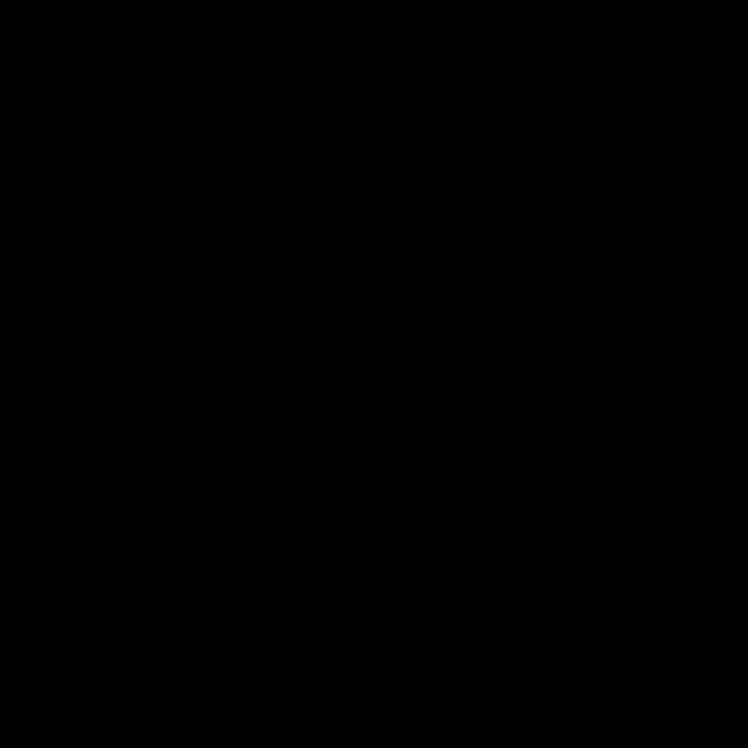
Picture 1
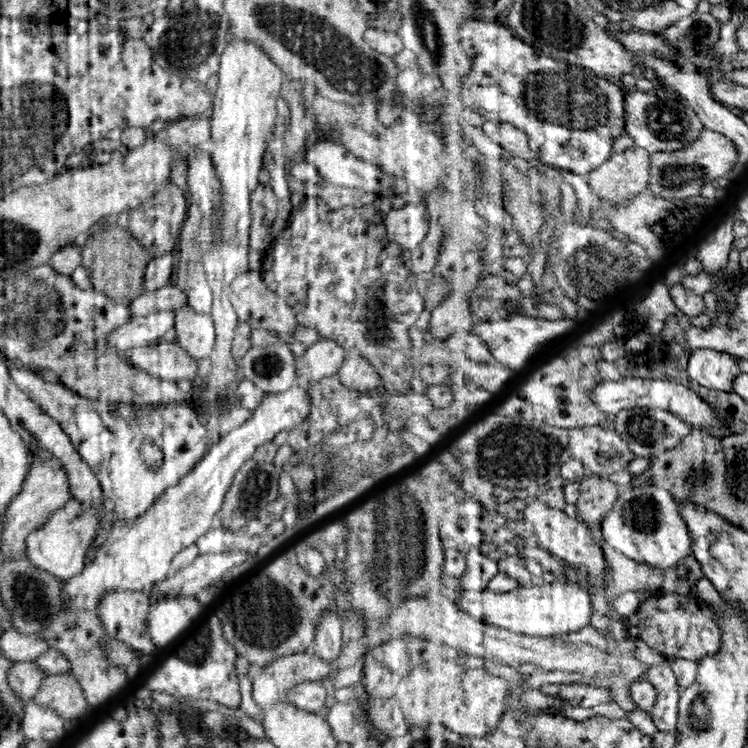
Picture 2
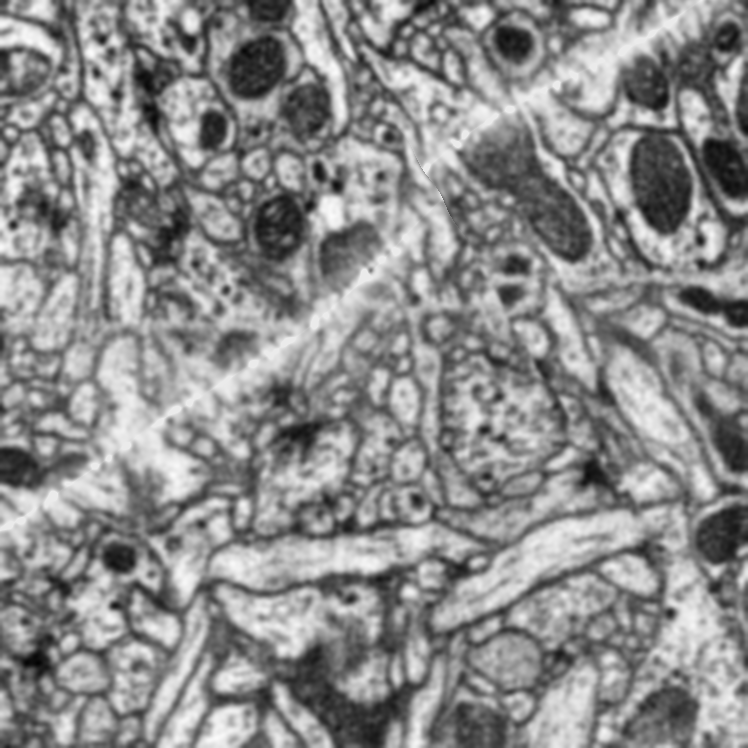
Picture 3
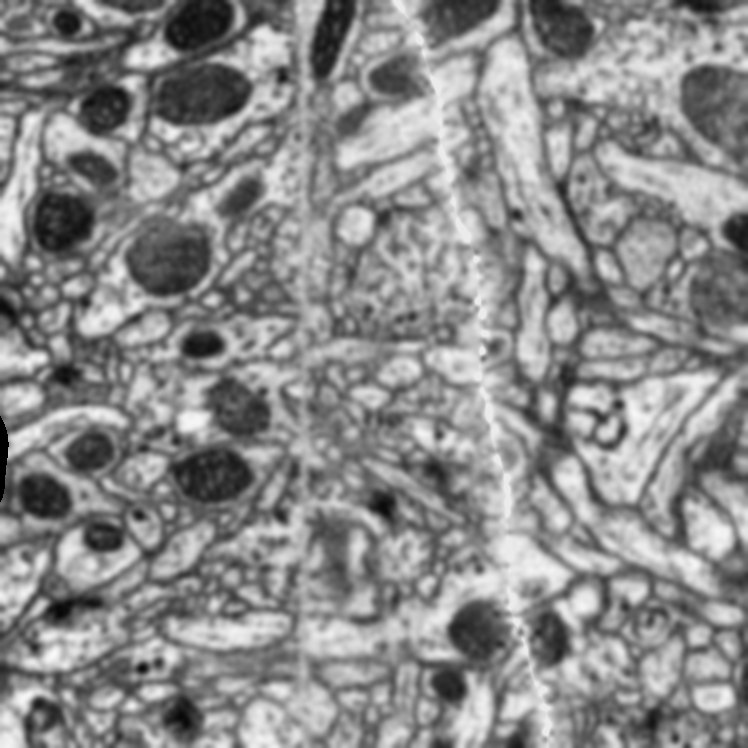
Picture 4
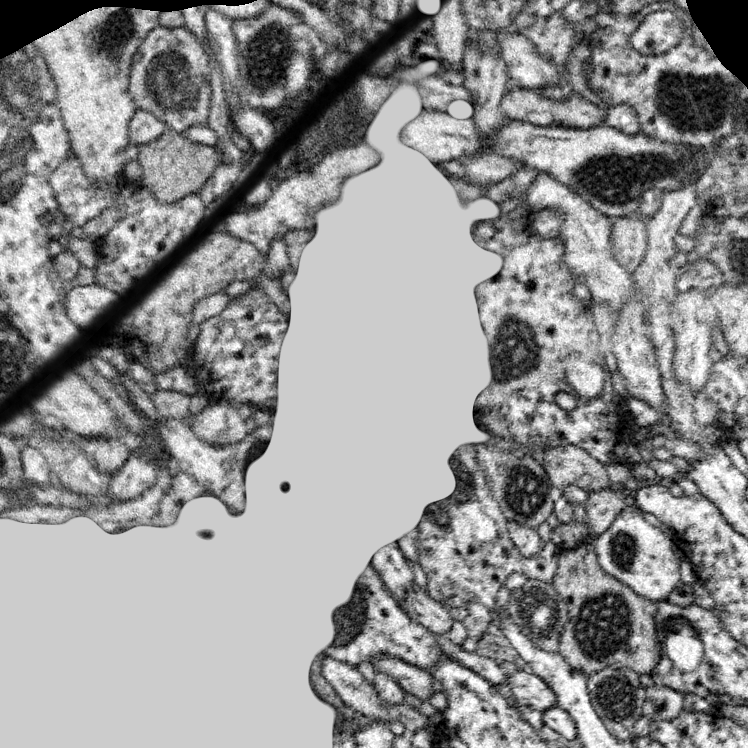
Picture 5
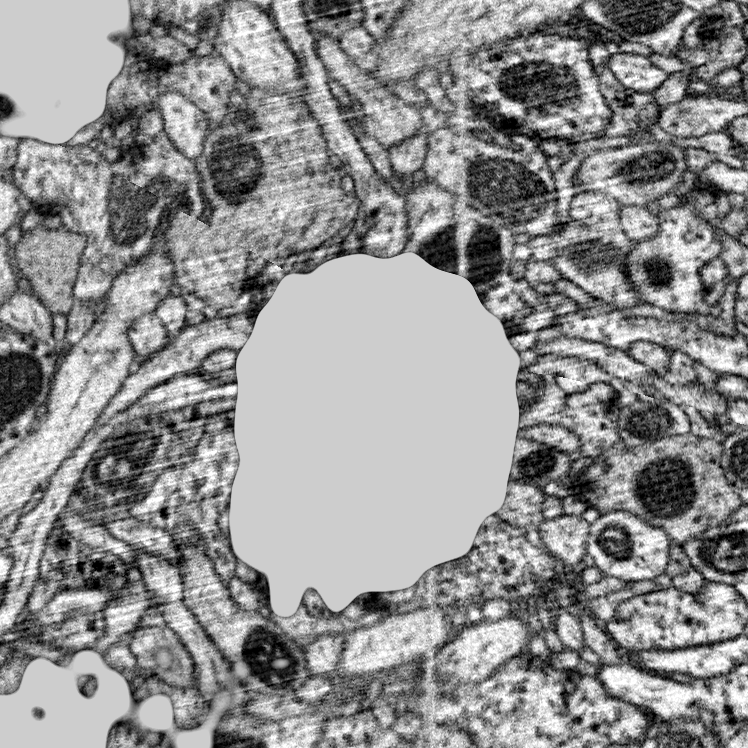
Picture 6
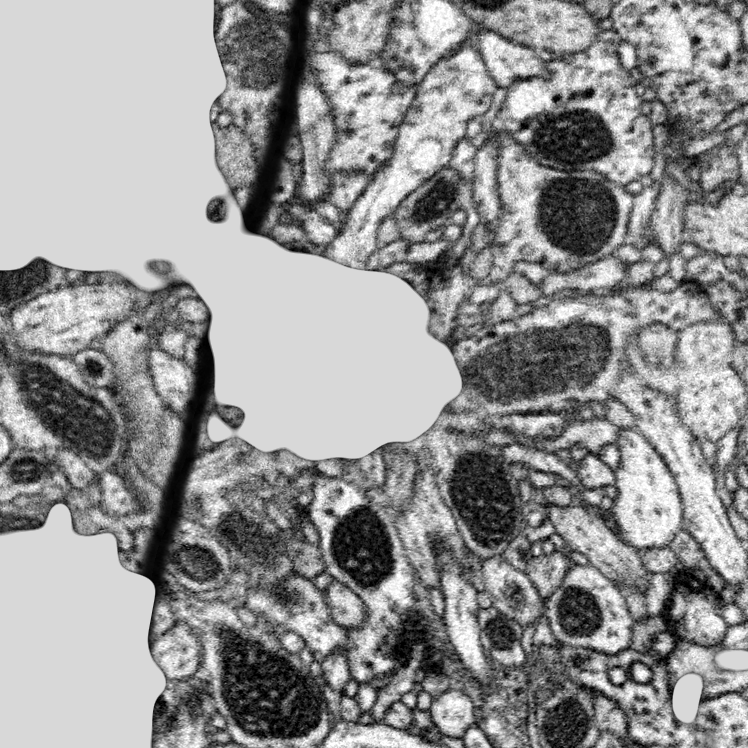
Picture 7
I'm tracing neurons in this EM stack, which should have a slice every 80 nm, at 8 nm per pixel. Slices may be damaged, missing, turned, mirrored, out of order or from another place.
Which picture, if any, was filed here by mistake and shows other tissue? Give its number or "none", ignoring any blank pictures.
none

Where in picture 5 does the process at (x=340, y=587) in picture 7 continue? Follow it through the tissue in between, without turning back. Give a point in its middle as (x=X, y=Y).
(x=423, y=610)

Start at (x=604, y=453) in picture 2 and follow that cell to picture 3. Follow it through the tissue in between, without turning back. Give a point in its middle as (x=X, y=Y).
(x=289, y=167)

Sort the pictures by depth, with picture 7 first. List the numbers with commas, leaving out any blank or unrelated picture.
7, 2, 4, 3, 5, 6

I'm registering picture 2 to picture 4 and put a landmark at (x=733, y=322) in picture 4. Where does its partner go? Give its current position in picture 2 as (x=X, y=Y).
(x=20, y=339)

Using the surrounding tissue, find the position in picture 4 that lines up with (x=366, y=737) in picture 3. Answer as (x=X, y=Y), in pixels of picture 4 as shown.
(x=728, y=398)

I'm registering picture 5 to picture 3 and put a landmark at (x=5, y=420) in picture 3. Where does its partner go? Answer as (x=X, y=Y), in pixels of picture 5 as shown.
(x=700, y=205)

